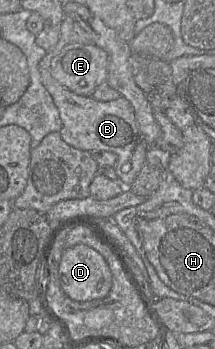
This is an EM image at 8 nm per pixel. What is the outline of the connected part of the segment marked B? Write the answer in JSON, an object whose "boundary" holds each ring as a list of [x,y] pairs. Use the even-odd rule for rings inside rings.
{"boundary":[[[64,16],[59,27],[57,44],[46,51],[38,65],[41,82],[51,95],[59,112],[62,124],[59,134],[64,142],[76,149],[90,153],[109,151],[116,154],[115,173],[127,187],[130,187],[146,163],[146,152],[149,147],[138,128],[130,102],[123,96],[104,102],[97,101],[92,96],[77,95],[63,87],[51,75],[50,68],[53,58],[60,53],[65,45],[70,43],[73,23],[74,20],[71,16]]]}

